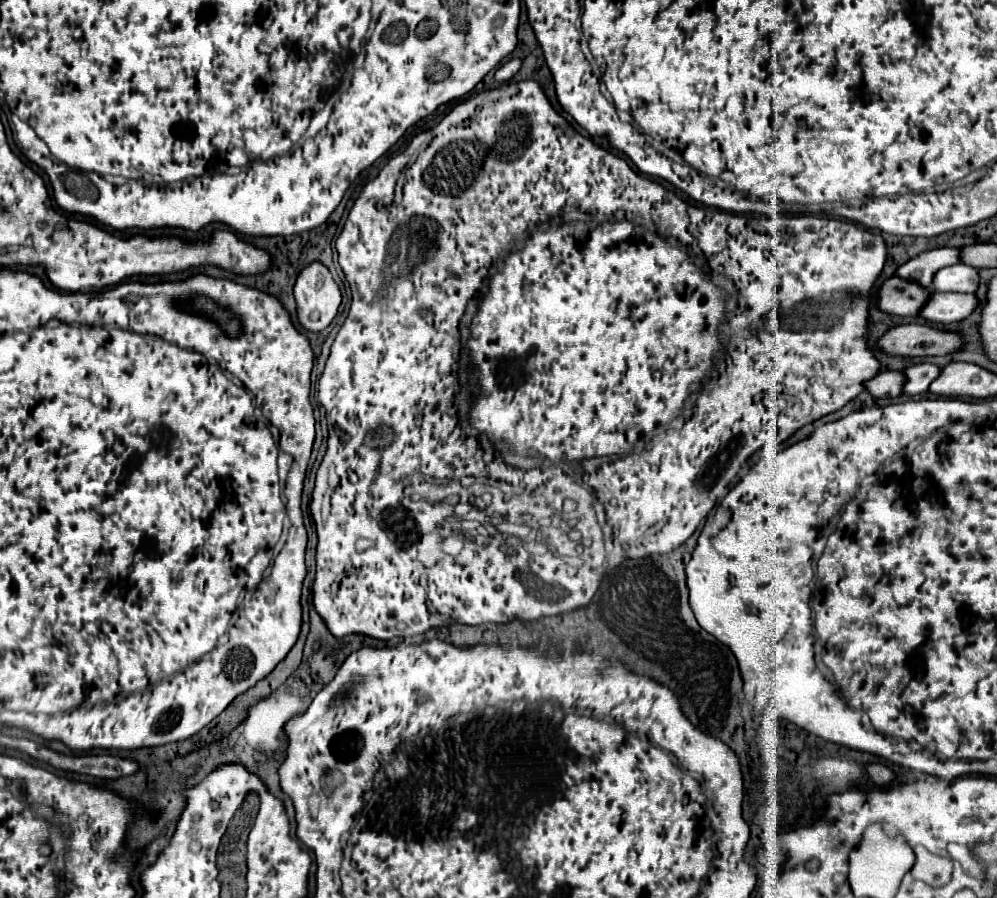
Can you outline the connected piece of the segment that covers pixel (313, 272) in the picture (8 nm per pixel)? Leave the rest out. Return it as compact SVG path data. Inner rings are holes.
M320 262L310 264L298 274L294 298L298 322L308 332L326 330L340 306L340 290L328 268Z

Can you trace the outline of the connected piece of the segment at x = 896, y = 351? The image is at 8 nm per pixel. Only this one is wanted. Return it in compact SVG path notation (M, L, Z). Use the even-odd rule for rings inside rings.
M922 324L894 326L886 330L878 340L882 352L894 356L944 356L958 350L960 344L960 334L940 332Z

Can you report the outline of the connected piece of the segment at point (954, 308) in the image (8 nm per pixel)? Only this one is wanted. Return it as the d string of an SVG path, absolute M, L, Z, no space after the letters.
M932 290L928 296L928 304L920 308L920 316L934 324L952 324L964 320L974 308L978 300L974 294L944 294Z

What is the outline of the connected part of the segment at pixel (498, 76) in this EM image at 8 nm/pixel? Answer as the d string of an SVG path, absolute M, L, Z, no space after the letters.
M512 58L512 60L504 62L502 66L496 68L494 80L496 80L496 82L508 82L508 80L520 70L520 66L522 66L522 60L518 60L518 58Z

